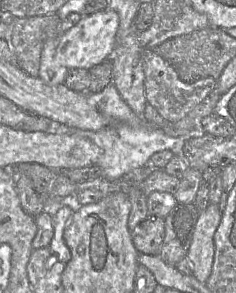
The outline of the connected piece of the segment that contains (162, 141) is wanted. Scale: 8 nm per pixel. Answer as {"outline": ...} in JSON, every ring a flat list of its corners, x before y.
{"outline":[[114,83,106,86,99,93,87,93,87,100,108,120,107,127,99,131,90,131,51,122,48,129,37,131,74,134,89,139,103,151,100,160,94,166,98,166,101,170,101,176,108,180,119,179,133,170,149,164,151,156,163,150,170,150,174,155,183,156,185,138,170,137,163,130,149,126,144,119,144,113,143,117,136,115,122,99]]}

